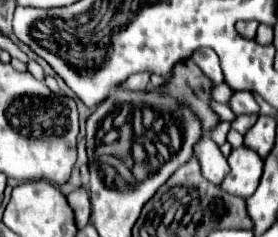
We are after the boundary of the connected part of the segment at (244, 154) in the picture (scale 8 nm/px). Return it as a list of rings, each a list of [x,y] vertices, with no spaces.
[[[236,148],[228,156],[230,174],[222,180],[220,188],[228,194],[236,194],[238,198],[248,198],[262,176],[262,160],[250,148]]]

